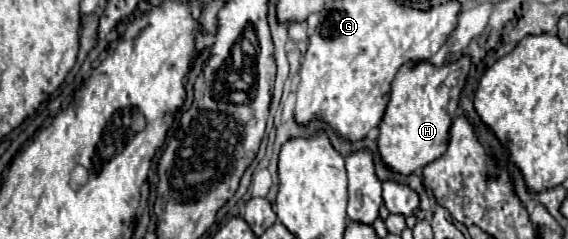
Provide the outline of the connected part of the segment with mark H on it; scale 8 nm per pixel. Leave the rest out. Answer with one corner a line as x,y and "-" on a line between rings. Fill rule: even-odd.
460,56
460,60
444,66
434,66
428,60
406,62
398,70
392,82
390,104
380,122
378,136
380,156
394,172
412,174
416,168
430,164
434,158
440,158
446,152
450,140
450,126
468,70
470,56

